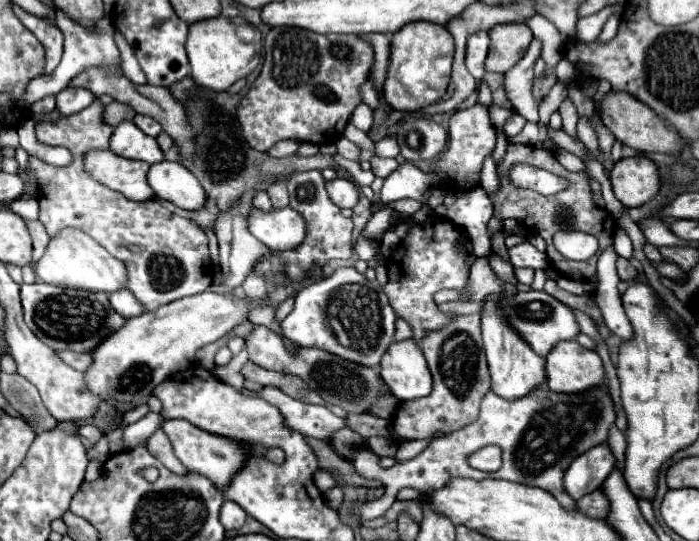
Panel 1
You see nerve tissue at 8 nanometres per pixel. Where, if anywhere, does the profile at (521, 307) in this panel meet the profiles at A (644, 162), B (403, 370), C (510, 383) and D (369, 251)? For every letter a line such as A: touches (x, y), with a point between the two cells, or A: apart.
A: apart
B: apart
C: touches (517, 333)
D: apart

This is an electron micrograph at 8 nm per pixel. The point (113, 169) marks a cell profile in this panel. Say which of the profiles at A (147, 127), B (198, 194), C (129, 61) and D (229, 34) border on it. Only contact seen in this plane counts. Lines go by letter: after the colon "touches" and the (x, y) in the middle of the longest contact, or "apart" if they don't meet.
A: apart
B: touches (148, 181)
C: apart
D: apart

